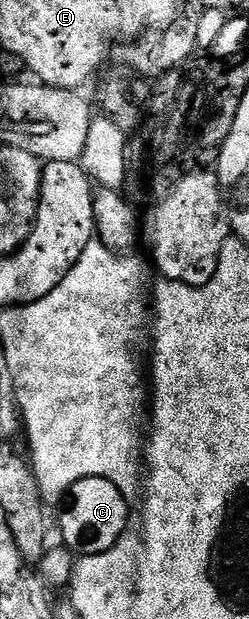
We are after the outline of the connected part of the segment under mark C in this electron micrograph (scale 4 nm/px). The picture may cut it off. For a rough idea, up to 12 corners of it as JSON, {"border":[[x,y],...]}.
{"border":[[83,478],[60,516],[63,547],[102,554],[130,507],[106,478]]}

